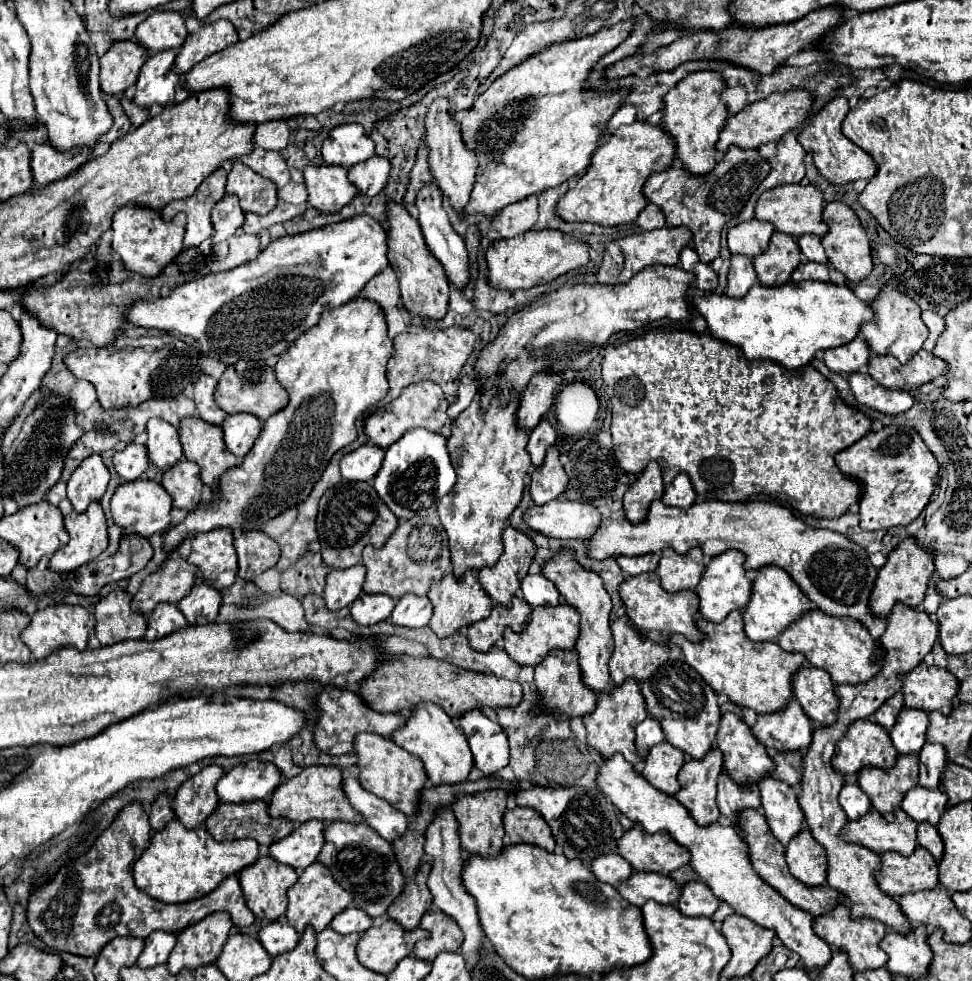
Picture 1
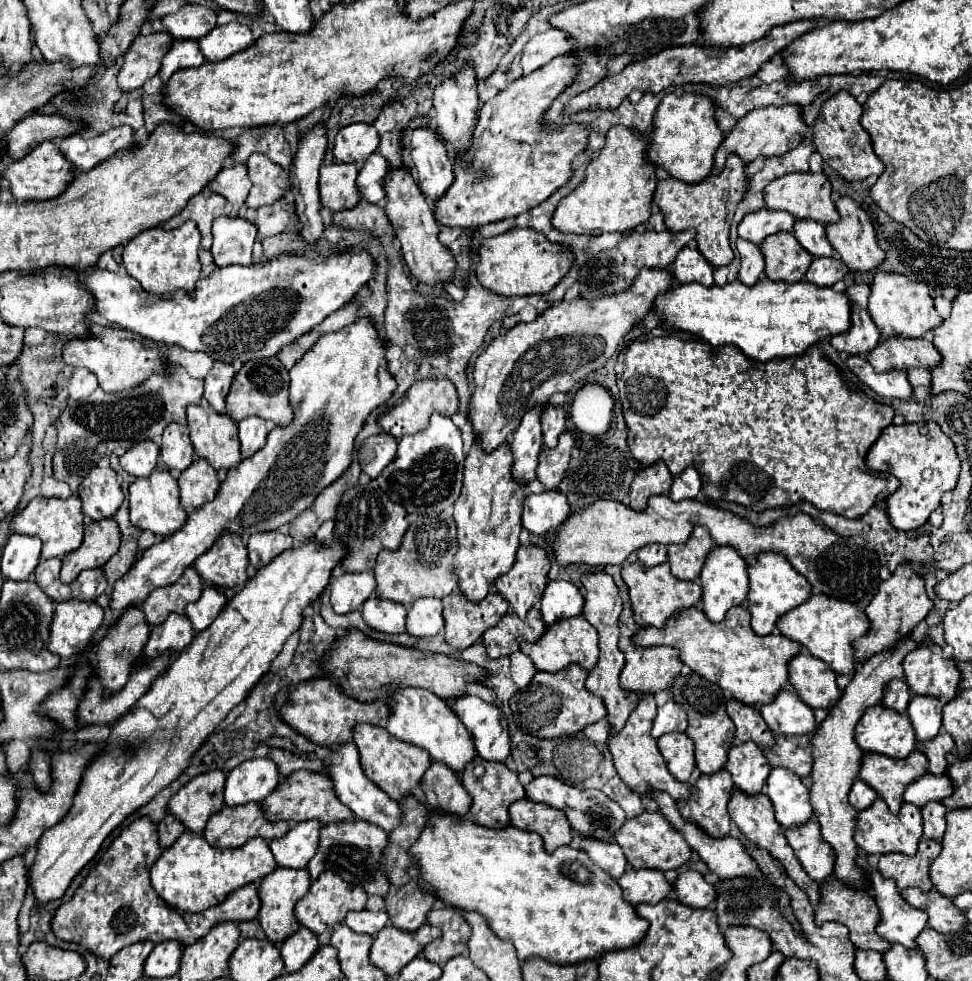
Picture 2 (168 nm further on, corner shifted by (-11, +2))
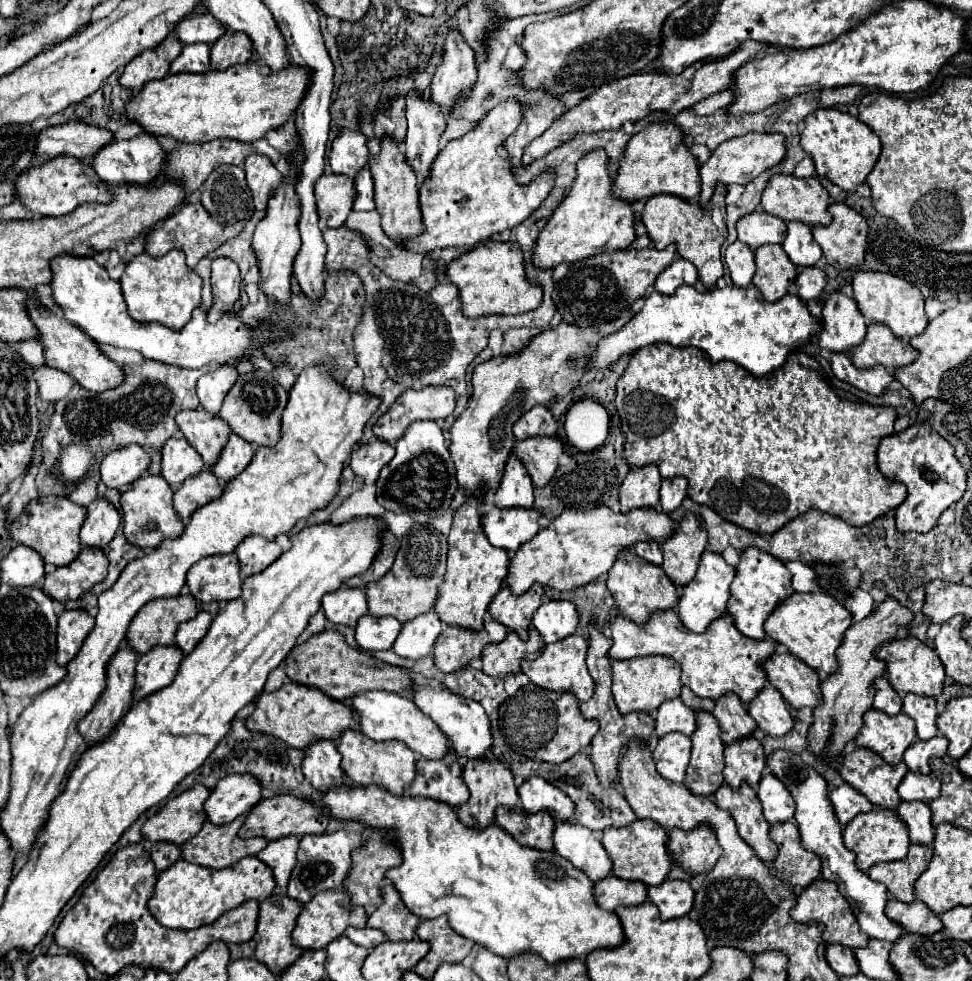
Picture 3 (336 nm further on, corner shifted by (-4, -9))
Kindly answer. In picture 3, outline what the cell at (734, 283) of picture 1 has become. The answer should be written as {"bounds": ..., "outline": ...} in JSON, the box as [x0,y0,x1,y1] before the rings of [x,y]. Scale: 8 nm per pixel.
{"bounds":[724,242,754,286],"outline":[[[734,242],[726,248],[726,254],[724,254],[724,260],[730,268],[730,276],[732,276],[732,282],[736,286],[748,286],[752,282],[752,276],[754,276],[754,252],[742,244],[742,242]]]}

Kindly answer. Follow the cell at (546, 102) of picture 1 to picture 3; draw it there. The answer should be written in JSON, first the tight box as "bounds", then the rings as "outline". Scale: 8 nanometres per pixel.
{"bounds":[404,100,552,252],"outline":[[[506,100],[502,104],[498,104],[494,110],[490,110],[478,124],[474,130],[470,130],[468,134],[464,134],[458,140],[448,142],[440,154],[436,156],[428,178],[424,180],[424,184],[420,186],[420,212],[422,212],[422,224],[424,224],[424,232],[420,236],[410,238],[404,248],[412,250],[412,252],[432,252],[432,250],[442,250],[442,248],[472,248],[478,242],[500,234],[502,230],[512,230],[514,226],[522,224],[548,196],[548,192],[552,190],[552,174],[544,172],[540,174],[536,180],[532,180],[532,186],[520,186],[516,184],[516,180],[510,176],[510,160],[508,160],[508,152],[504,152],[502,142],[518,128],[520,124],[520,112],[524,112],[524,106],[518,104],[516,100]]]}

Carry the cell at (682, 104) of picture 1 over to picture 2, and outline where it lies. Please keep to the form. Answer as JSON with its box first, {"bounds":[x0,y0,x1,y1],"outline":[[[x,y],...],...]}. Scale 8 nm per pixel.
{"bounds":[649,91,725,183],"outline":[[[693,91],[675,95],[669,93],[661,99],[661,105],[655,113],[653,127],[655,133],[651,137],[649,145],[649,161],[657,163],[659,167],[665,167],[673,177],[687,181],[687,183],[699,183],[713,171],[713,157],[717,147],[723,143],[725,135],[715,119],[715,101],[707,95],[699,95]]]}

